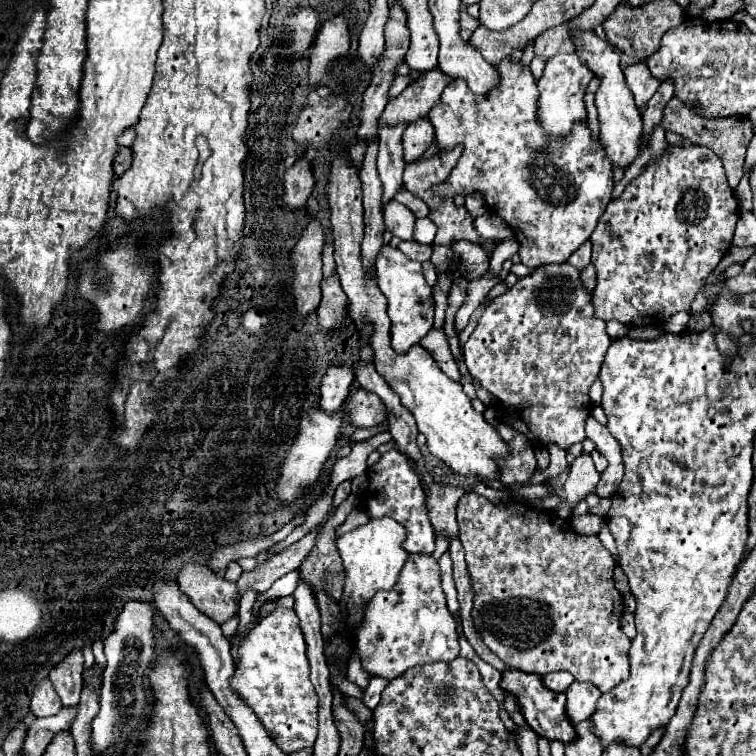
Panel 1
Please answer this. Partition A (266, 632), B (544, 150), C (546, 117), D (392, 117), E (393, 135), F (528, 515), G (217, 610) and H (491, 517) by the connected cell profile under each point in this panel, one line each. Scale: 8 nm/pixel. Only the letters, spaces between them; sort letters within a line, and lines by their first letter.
A
B
C
D
E
F H
G

